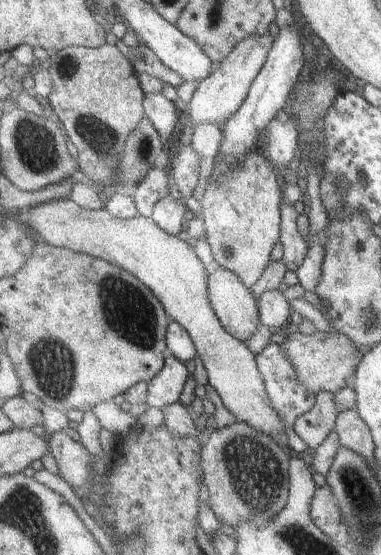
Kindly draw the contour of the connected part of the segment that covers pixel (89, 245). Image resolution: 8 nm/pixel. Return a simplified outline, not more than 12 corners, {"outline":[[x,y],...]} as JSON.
{"outline":[[70,198],[20,217],[134,273],[191,334],[238,422],[292,450],[257,357],[221,323],[209,268],[152,218]]}

